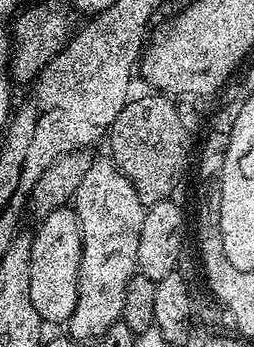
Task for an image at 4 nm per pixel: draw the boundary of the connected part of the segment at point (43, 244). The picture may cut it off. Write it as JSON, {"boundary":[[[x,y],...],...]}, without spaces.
{"boundary":[[[70,207],[58,208],[38,221],[39,229],[31,236],[29,266],[29,298],[37,306],[37,314],[48,325],[70,321],[77,306],[79,267],[83,257],[81,226]]]}

